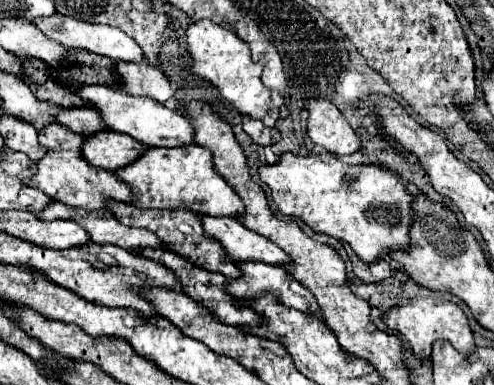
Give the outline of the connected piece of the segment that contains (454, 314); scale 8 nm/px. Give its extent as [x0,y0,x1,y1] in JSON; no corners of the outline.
[383,297,477,359]

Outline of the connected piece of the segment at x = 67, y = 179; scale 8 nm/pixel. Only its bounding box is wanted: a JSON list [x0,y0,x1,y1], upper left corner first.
[31,123,133,211]

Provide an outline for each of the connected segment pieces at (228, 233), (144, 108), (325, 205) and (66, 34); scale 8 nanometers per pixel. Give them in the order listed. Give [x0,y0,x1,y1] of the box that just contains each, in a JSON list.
[[203,217,291,267],[79,85,195,147],[259,153,413,263],[35,15,143,63]]

